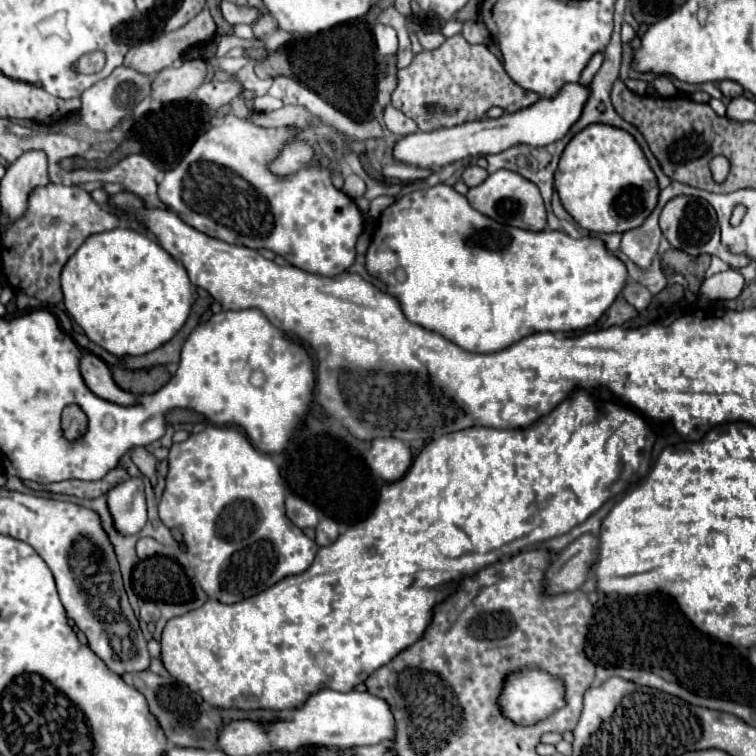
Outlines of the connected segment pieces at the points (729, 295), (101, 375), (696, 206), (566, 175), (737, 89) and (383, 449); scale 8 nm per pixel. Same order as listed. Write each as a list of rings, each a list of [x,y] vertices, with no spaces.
[[[726,270],[706,278],[698,292],[698,304],[708,306],[712,300],[734,300],[744,288],[744,276],[738,270]]]
[[[84,354],[80,358],[80,372],[82,372],[82,378],[86,382],[86,386],[102,400],[108,400],[108,402],[114,402],[114,404],[120,404],[120,406],[130,406],[134,404],[134,394],[130,392],[124,392],[116,386],[108,366],[94,354]]]
[[[692,196],[672,198],[664,206],[664,210],[660,214],[660,228],[662,228],[662,234],[666,236],[666,240],[674,248],[684,250],[684,252],[688,252],[692,256],[712,254],[712,256],[718,256],[724,262],[728,262],[732,268],[744,268],[744,266],[752,264],[752,256],[748,256],[748,254],[732,254],[732,252],[728,252],[726,246],[722,246],[720,228],[718,228],[718,222],[716,222],[716,212],[706,200],[692,198]]]
[[[592,124],[576,134],[562,152],[554,188],[566,212],[590,232],[638,228],[658,202],[658,182],[636,140],[614,126]]]
[[[722,80],[720,82],[720,90],[728,98],[736,98],[736,96],[742,94],[742,86],[738,82],[732,82],[732,80]]]
[[[376,438],[366,456],[370,470],[384,482],[400,480],[412,462],[410,450],[396,438]]]

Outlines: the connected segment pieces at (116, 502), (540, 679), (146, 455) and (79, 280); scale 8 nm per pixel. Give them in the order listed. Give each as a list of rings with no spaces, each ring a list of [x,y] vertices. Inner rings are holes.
[[[130,478],[108,492],[108,510],[122,536],[138,534],[146,524],[146,500],[140,478]]]
[[[524,670],[522,674],[512,674],[506,680],[506,686],[500,696],[502,712],[516,724],[536,724],[538,720],[550,716],[554,710],[564,706],[564,688],[562,682],[542,670]]]
[[[134,448],[134,450],[132,450],[132,460],[134,460],[134,464],[140,468],[142,474],[146,472],[144,476],[150,478],[150,474],[156,472],[156,464],[158,464],[158,460],[156,460],[156,456],[150,454],[146,448]]]
[[[132,228],[90,236],[66,262],[60,282],[68,314],[90,342],[116,358],[160,348],[184,326],[192,308],[192,284],[184,266],[158,242]]]

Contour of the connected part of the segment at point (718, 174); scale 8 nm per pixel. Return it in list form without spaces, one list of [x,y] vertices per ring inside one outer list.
[[[716,156],[712,162],[710,162],[710,170],[712,170],[712,176],[716,182],[724,182],[724,178],[728,176],[728,160],[724,156]]]

